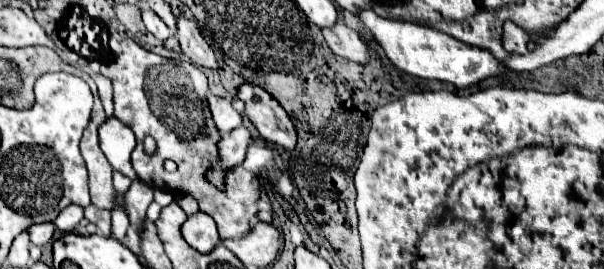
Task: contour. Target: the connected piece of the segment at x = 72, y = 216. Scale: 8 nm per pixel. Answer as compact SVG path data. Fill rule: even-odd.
M70 205L66 209L60 211L60 215L56 217L56 227L62 229L62 231L74 231L78 223L84 221L84 209L82 207L76 207L76 205Z

